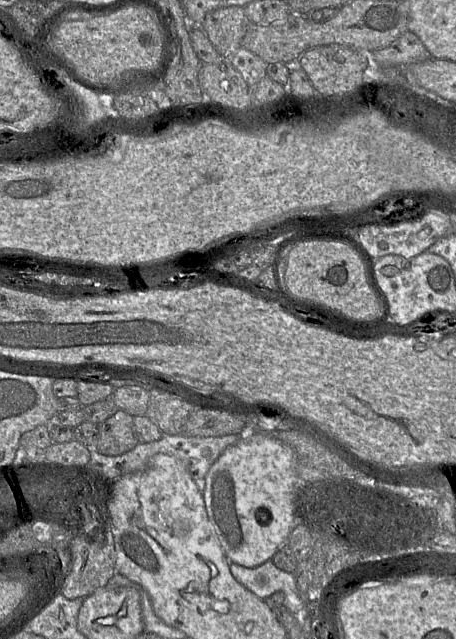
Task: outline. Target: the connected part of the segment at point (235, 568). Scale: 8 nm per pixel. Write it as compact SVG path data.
M272 560L255 568L230 563L230 571L240 584L260 599L266 599L273 593L281 591L284 594L283 605L293 615L301 616L304 611L304 601L298 593L294 574L280 570Z

